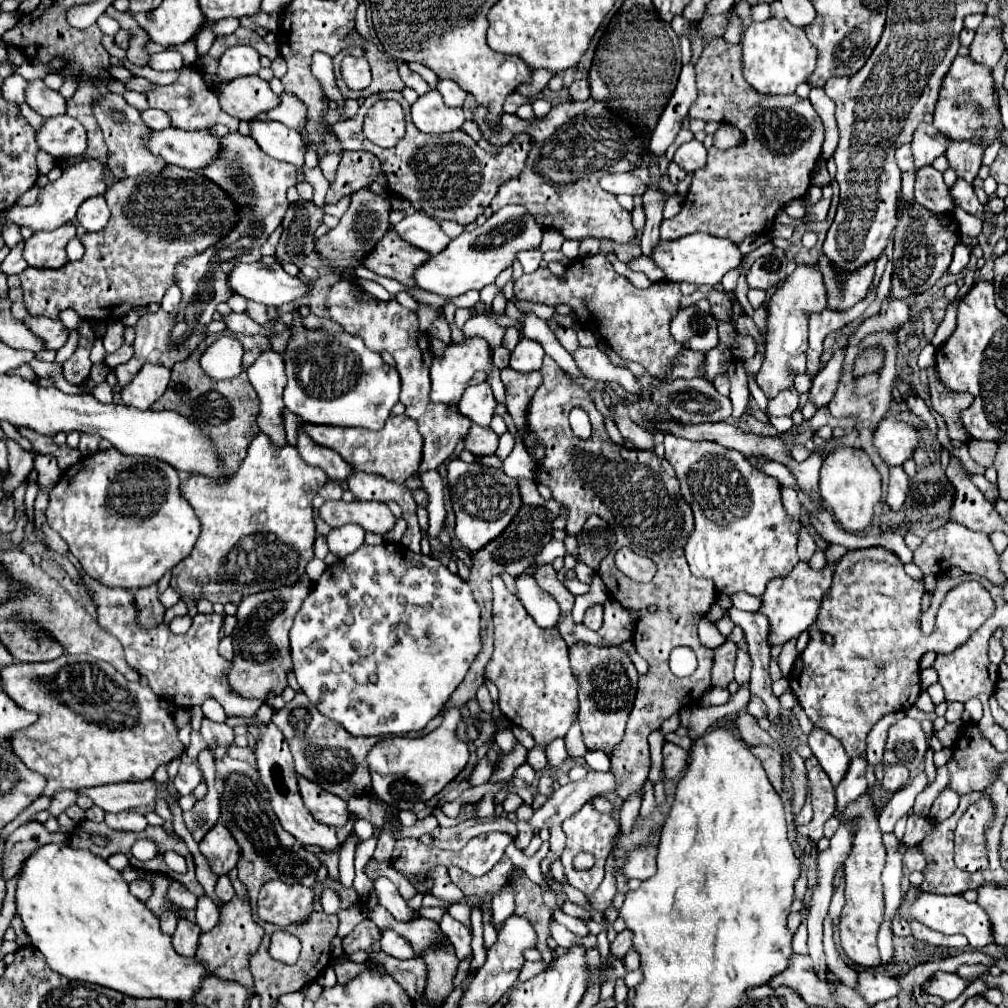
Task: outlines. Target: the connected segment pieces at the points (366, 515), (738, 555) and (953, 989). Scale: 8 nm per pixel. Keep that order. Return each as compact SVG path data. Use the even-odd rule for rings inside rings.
M326 500L320 506L320 518L332 528L354 522L360 524L366 532L378 534L386 534L396 524L390 508L384 502L362 502L362 500L354 502Z
M672 434L664 436L666 460L674 466L680 480L680 494L694 512L694 530L684 546L688 566L694 576L710 578L718 592L734 596L746 592L760 596L766 582L774 576L788 574L798 564L796 536L800 522L790 522L780 502L780 484L776 478L756 470L748 458L714 440L686 440Z
M936 972L934 974L934 982L930 984L928 988L928 994L934 994L934 996L940 996L944 998L946 1002L952 1002L956 1000L964 988L968 984L958 976L958 974L950 974L950 972Z

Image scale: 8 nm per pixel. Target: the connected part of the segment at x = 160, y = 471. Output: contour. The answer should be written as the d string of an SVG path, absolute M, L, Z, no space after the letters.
M98 450L70 466L50 492L48 526L58 532L84 572L110 588L140 590L184 560L200 534L194 510L178 494L178 472L156 458Z

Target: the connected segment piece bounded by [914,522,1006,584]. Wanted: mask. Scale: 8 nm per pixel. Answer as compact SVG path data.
M946 522L944 526L930 532L924 538L922 546L914 552L914 564L924 572L924 576L932 574L932 572L944 574L948 568L958 566L968 574L986 576L994 584L1006 582L1006 578L1002 578L1000 572L998 572L998 554L994 550L990 538L982 532L972 532L972 530L968 530L968 528L964 528L962 524L956 524L956 522Z

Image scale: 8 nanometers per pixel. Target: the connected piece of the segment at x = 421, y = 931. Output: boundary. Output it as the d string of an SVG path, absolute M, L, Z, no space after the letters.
M394 918L394 926L380 928L380 930L394 930L394 932L398 932L404 940L408 940L412 944L414 954L418 958L428 948L448 944L444 932L440 930L440 924L436 920L430 920L430 918L412 918L412 920L404 920L404 922Z

